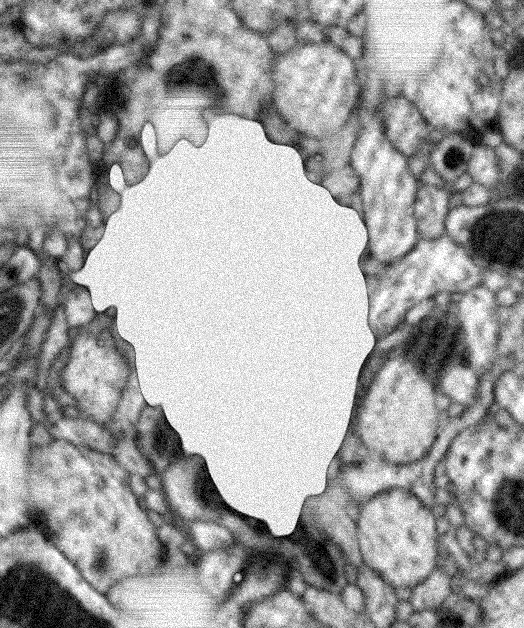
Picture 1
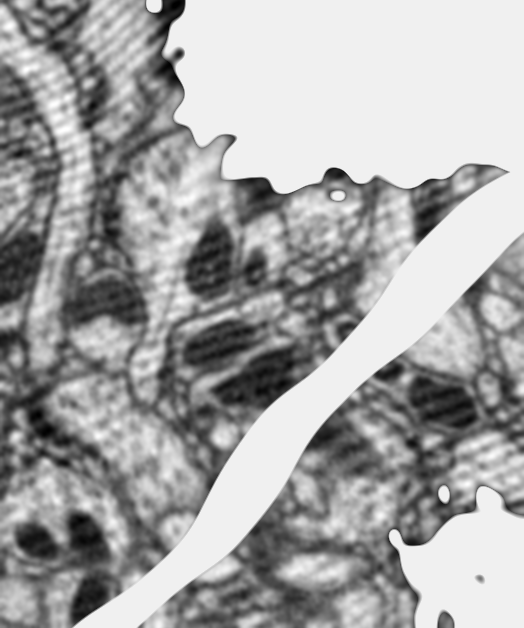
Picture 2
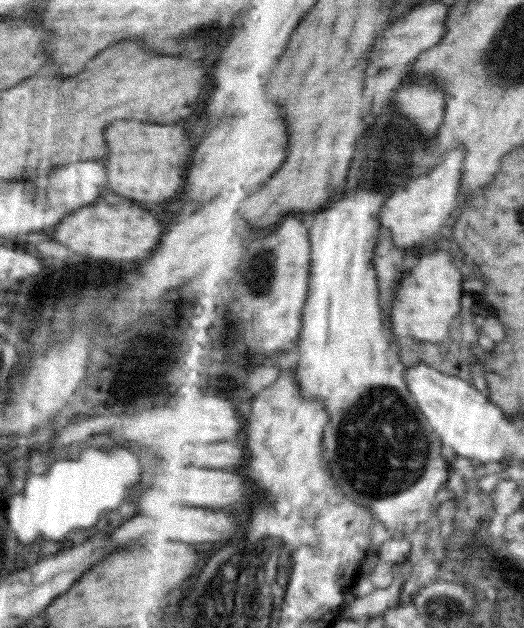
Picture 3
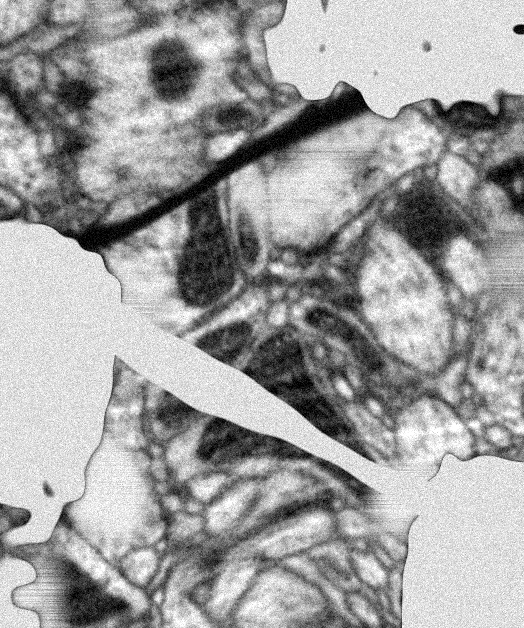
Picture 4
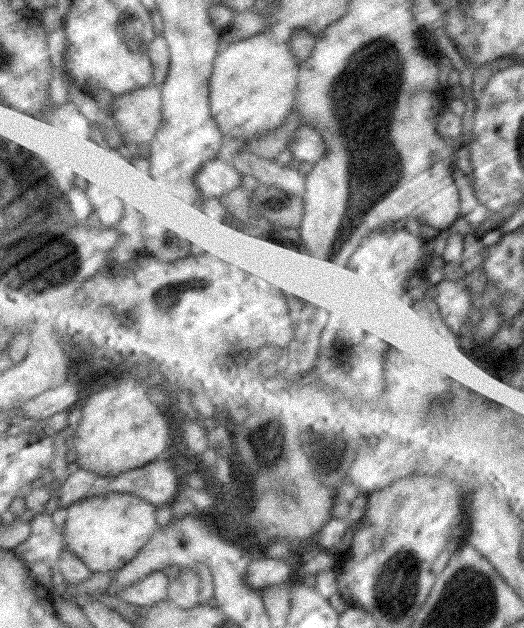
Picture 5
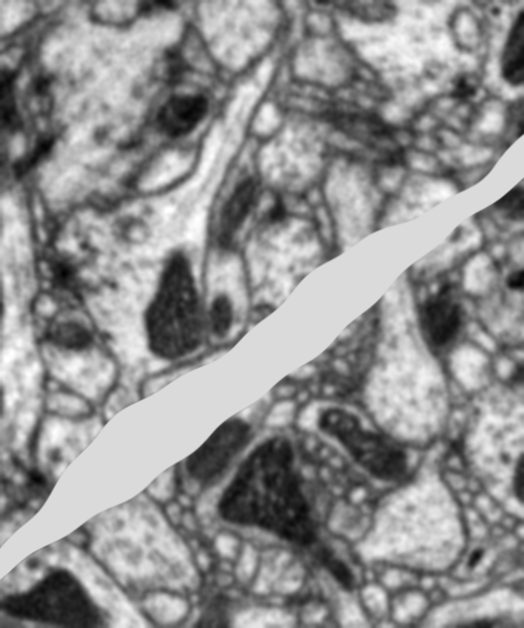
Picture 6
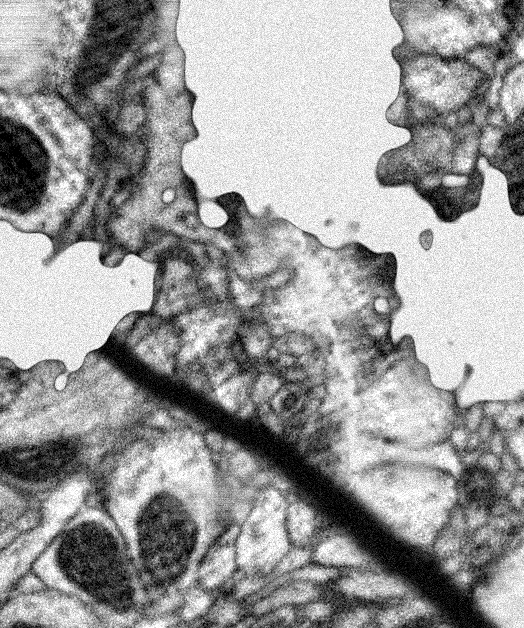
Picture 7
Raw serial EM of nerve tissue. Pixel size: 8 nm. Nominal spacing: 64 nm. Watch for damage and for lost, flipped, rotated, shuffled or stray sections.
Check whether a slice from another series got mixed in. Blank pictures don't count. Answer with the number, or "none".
3

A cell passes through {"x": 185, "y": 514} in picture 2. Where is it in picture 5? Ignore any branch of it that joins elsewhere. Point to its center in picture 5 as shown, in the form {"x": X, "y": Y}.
{"x": 355, "y": 626}

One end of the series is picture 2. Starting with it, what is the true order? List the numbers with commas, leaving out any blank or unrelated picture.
2, 6, 4, 1, 5, 7

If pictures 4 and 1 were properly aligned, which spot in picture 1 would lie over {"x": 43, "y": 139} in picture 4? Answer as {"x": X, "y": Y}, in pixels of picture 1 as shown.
{"x": 72, "y": 153}

